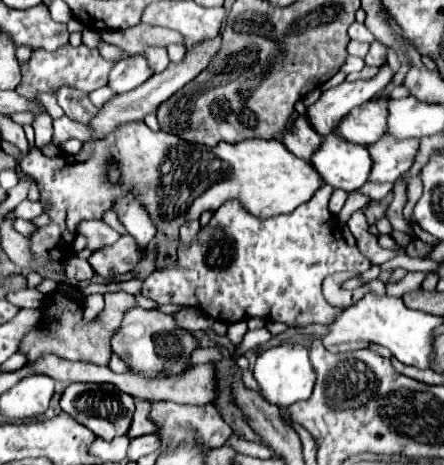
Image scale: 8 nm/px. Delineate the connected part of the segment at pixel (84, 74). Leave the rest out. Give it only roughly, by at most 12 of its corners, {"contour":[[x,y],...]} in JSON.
{"contour":[[66,44],[22,62],[16,94],[40,104],[62,86],[90,94],[112,60]]}

